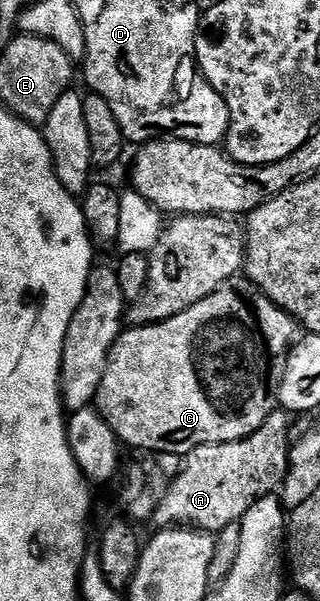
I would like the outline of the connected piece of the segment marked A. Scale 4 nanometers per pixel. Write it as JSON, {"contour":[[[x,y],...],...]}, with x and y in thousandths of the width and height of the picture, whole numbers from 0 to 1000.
{"contour":[[[866,679],[822,710],[778,727],[703,739],[641,739],[581,757],[559,790],[488,834],[478,857],[488,877],[569,872],[638,885],[681,885],[756,869],[794,835],[838,827],[884,807],[916,740],[909,700],[916,696],[900,684]]]}

